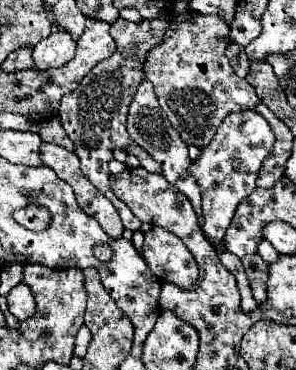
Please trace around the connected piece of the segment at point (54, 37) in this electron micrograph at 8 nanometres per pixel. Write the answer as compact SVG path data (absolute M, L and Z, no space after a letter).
M56 31L50 37L42 39L34 49L32 49L32 59L34 67L44 71L44 69L56 69L66 65L76 53L76 43L66 31Z

